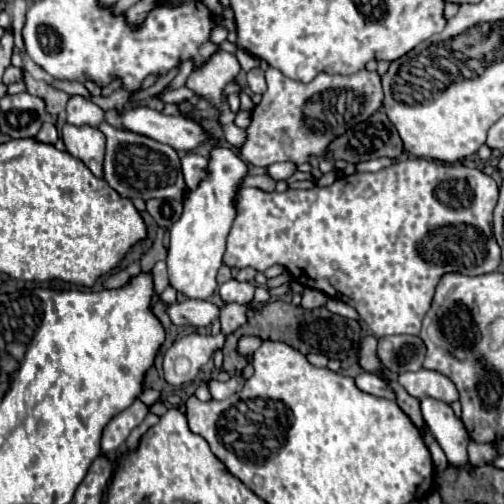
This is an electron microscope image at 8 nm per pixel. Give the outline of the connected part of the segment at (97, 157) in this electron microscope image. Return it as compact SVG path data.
M64 125L62 139L64 139L66 151L72 157L80 159L96 177L102 177L102 159L104 159L106 137L100 129Z

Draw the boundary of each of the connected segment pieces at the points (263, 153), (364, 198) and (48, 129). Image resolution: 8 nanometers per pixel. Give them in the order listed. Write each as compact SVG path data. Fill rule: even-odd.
M268 69L266 71L266 81L268 81L268 91L262 95L262 101L252 109L252 121L246 127L246 141L240 147L240 157L258 167L268 167L278 161L292 161L296 165L310 161L310 157L322 159L328 153L330 143L344 135L350 127L356 123L366 121L372 113L376 113L382 107L382 85L380 85L380 75L374 71L358 71L354 75L328 75L320 73L314 81L310 83L300 83L284 77L278 69Z
M416 157L396 161L390 167L376 171L376 173L354 173L348 177L338 177L330 187L288 189L286 193L278 193L278 191L264 193L260 189L240 189L234 195L236 219L234 219L232 229L228 233L224 265L238 267L238 269L254 267L256 271L266 271L272 265L282 265L282 267L286 267L286 271L292 275L294 281L298 281L306 287L318 289L318 291L326 293L328 297L340 299L346 305L354 307L360 313L360 317L370 325L372 333L378 339L386 337L386 335L418 335L420 327L422 327L422 319L424 319L426 311L430 309L430 303L434 297L434 287L444 273L456 271L462 275L484 275L484 273L492 273L498 269L500 247L498 247L494 233L492 233L492 211L496 207L496 201L498 201L498 185L490 175L482 173L480 169L470 169L470 167L464 167L462 163L446 165L446 163L438 163L432 159L416 159Z
M44 123L42 129L40 129L40 133L36 135L36 139L38 141L44 141L44 143L56 143L58 131L56 131L56 127L52 123Z

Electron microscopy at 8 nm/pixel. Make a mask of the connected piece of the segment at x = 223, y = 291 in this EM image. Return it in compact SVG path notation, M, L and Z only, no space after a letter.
M230 279L230 281L220 285L220 297L226 303L232 303L232 301L234 303L250 303L254 297L254 285Z

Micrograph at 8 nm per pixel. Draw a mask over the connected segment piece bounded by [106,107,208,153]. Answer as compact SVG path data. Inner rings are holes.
M136 107L126 111L108 111L106 121L114 127L130 129L146 135L154 141L166 143L176 151L194 151L208 139L208 133L190 117L170 117L148 107Z

